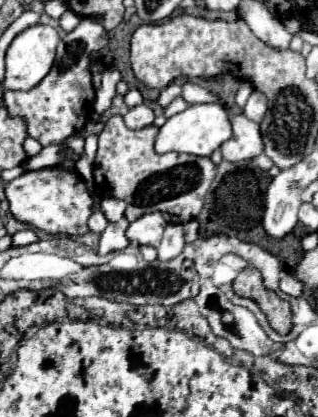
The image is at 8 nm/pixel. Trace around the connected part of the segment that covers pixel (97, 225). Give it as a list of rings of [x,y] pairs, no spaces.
[[[95,211],[91,217],[89,217],[89,229],[93,231],[93,233],[101,233],[105,227],[107,227],[107,219],[105,219],[105,215],[103,215],[103,211]]]

